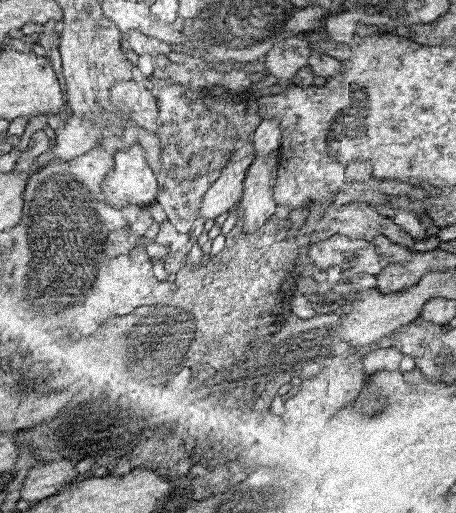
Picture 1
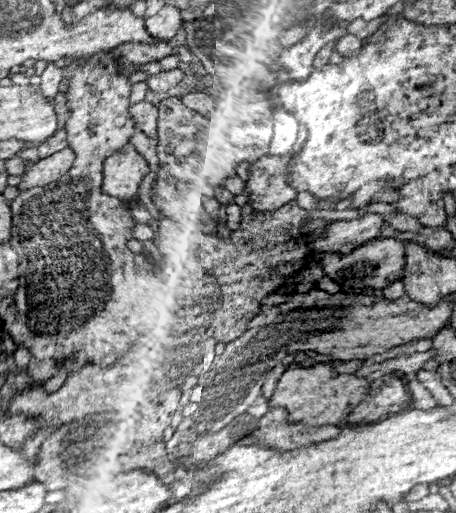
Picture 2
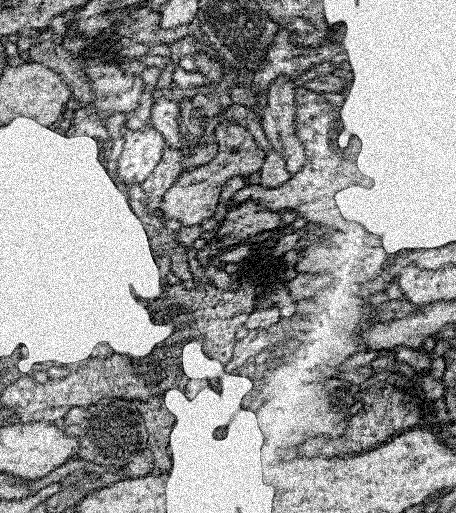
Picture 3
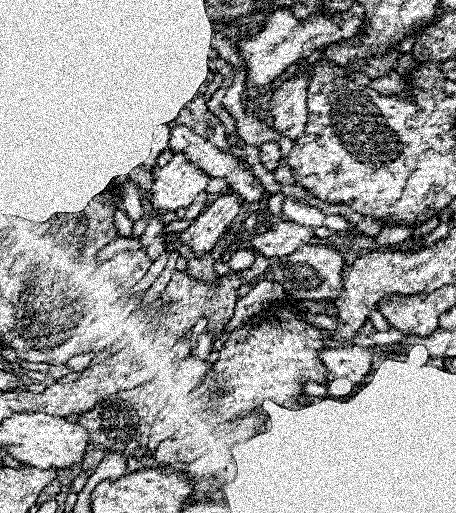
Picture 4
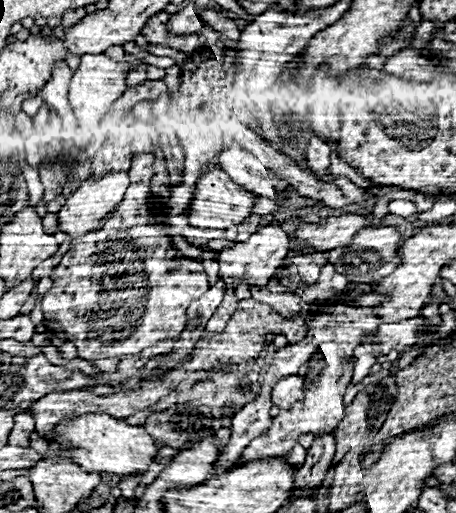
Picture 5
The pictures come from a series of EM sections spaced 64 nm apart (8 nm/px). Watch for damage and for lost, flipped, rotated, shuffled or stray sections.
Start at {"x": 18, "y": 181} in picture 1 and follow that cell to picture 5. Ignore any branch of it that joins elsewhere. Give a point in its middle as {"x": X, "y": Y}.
{"x": 24, "y": 244}

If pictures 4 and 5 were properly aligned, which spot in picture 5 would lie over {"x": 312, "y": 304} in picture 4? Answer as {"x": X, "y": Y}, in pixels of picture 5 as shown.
{"x": 380, "y": 283}

